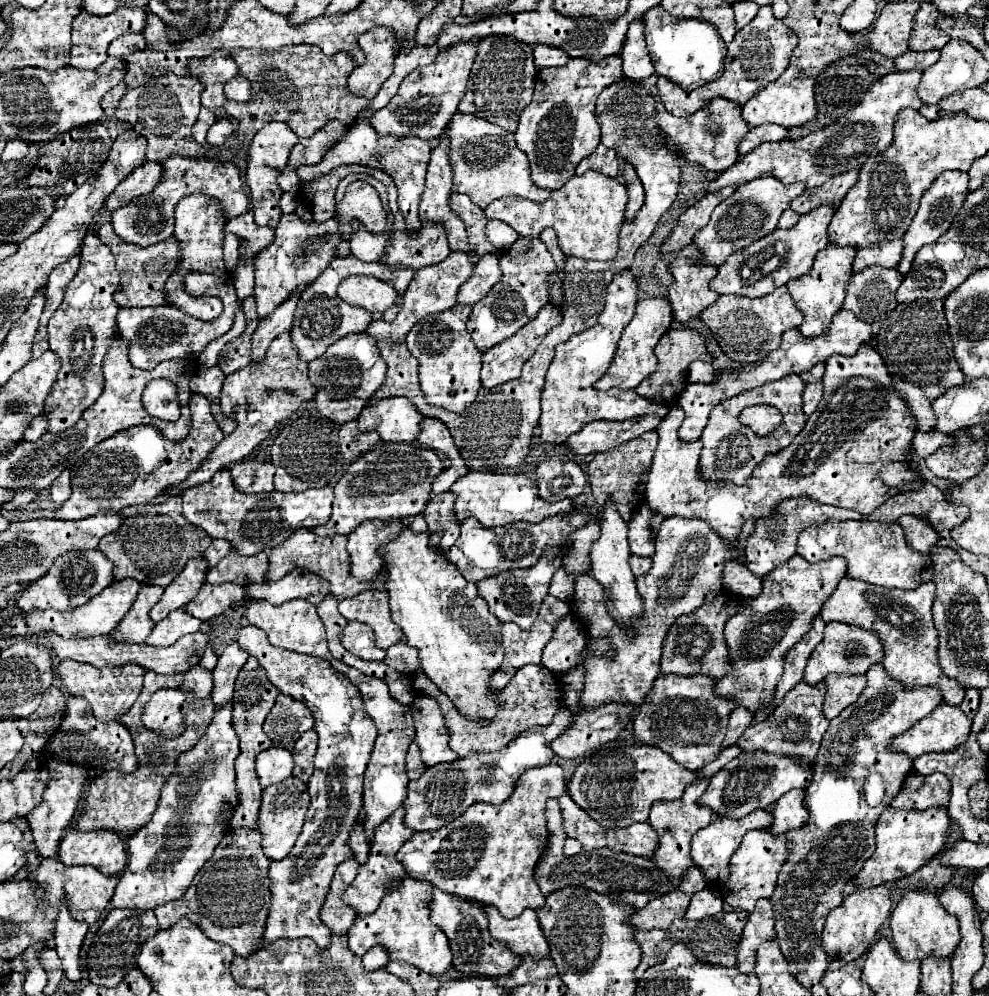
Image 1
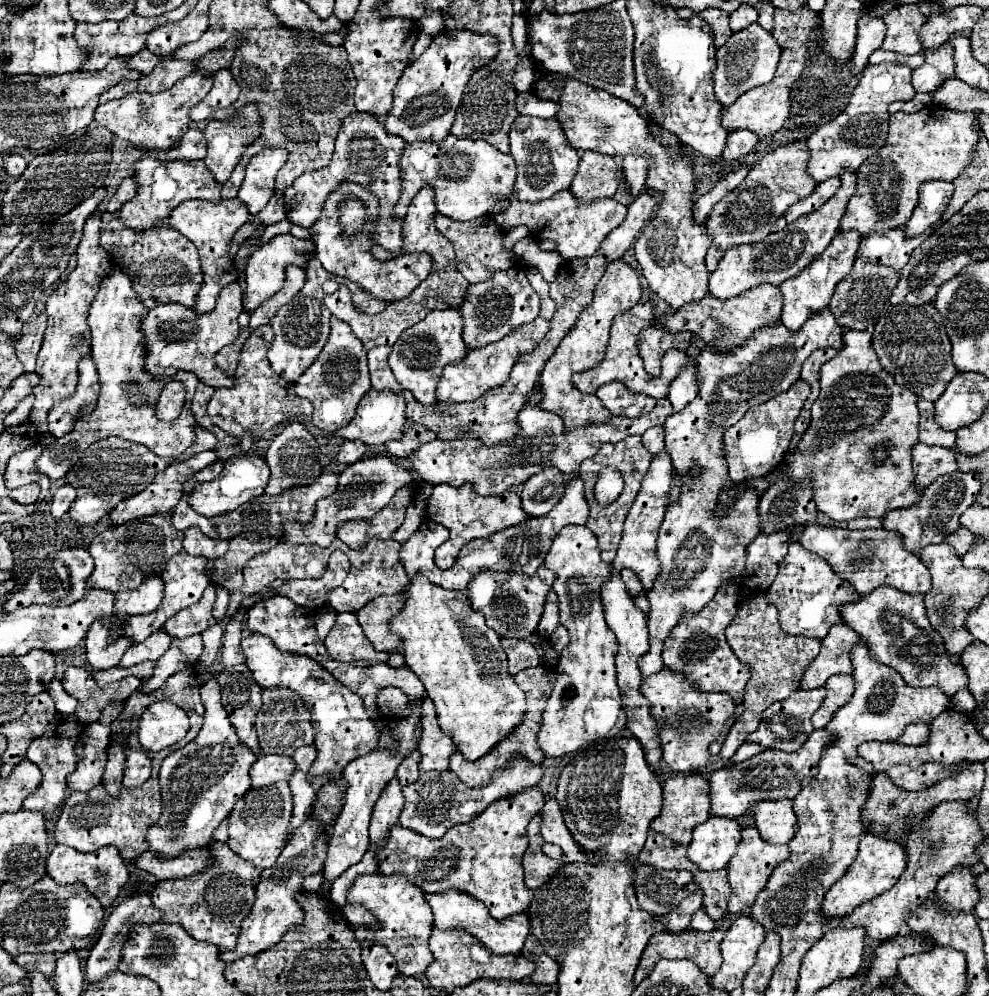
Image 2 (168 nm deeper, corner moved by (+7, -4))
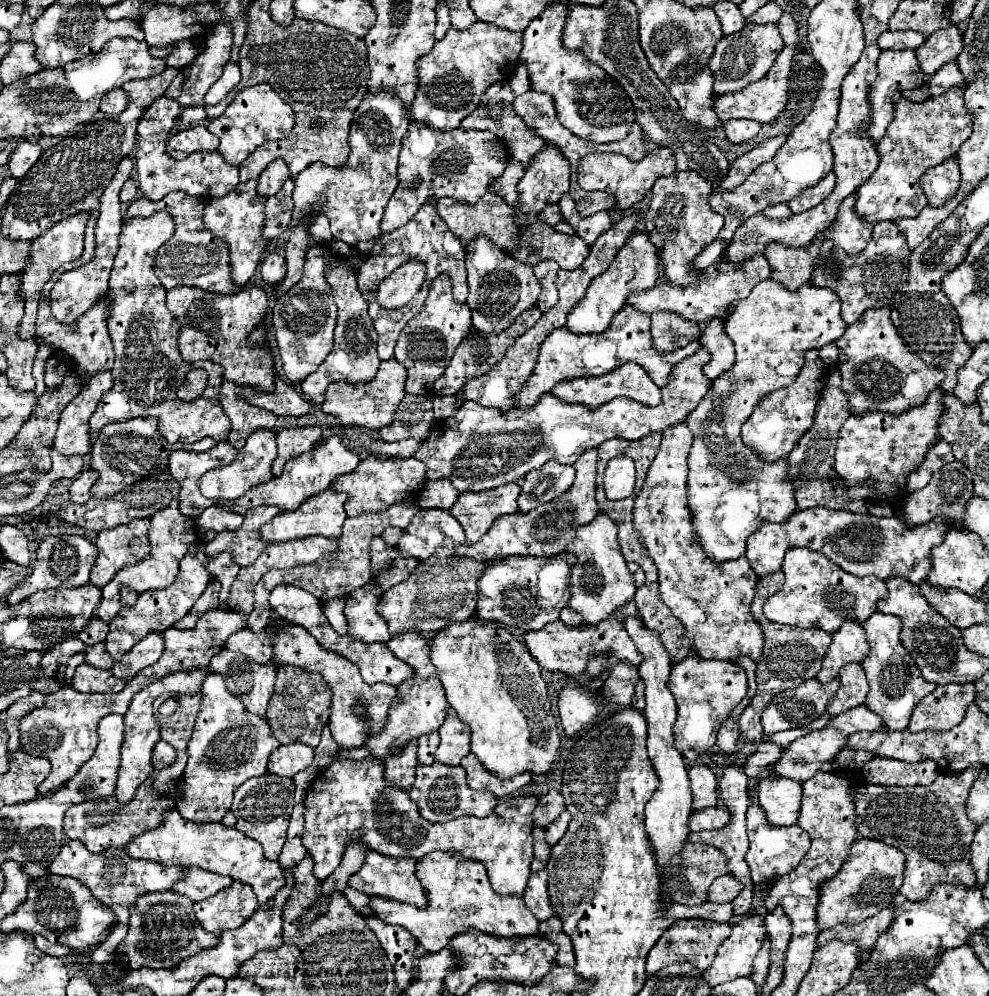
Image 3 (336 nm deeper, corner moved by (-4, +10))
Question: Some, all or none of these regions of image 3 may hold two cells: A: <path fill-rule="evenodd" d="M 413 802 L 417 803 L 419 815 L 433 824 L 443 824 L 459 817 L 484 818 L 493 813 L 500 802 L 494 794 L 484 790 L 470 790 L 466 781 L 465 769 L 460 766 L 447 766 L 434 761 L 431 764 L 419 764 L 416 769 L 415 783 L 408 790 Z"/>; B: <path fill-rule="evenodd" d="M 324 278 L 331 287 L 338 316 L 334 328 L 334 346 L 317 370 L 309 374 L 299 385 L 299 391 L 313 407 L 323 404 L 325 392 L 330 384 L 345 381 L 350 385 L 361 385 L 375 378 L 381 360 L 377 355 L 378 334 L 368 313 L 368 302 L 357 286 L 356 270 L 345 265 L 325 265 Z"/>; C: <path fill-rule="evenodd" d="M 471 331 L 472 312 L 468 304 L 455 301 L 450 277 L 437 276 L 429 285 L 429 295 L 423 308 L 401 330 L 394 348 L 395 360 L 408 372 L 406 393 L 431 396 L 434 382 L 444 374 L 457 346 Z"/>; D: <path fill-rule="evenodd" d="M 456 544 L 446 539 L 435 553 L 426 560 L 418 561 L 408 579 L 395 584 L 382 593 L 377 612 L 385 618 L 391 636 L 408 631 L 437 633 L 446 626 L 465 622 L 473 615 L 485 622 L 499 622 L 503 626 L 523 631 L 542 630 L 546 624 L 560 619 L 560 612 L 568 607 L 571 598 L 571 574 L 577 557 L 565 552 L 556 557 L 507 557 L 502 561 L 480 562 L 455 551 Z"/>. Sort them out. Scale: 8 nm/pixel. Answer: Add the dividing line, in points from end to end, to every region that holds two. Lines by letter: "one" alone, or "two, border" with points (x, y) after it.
A: one
B: one
C: one
D: two, border (488, 563), (477, 581), (476, 614)

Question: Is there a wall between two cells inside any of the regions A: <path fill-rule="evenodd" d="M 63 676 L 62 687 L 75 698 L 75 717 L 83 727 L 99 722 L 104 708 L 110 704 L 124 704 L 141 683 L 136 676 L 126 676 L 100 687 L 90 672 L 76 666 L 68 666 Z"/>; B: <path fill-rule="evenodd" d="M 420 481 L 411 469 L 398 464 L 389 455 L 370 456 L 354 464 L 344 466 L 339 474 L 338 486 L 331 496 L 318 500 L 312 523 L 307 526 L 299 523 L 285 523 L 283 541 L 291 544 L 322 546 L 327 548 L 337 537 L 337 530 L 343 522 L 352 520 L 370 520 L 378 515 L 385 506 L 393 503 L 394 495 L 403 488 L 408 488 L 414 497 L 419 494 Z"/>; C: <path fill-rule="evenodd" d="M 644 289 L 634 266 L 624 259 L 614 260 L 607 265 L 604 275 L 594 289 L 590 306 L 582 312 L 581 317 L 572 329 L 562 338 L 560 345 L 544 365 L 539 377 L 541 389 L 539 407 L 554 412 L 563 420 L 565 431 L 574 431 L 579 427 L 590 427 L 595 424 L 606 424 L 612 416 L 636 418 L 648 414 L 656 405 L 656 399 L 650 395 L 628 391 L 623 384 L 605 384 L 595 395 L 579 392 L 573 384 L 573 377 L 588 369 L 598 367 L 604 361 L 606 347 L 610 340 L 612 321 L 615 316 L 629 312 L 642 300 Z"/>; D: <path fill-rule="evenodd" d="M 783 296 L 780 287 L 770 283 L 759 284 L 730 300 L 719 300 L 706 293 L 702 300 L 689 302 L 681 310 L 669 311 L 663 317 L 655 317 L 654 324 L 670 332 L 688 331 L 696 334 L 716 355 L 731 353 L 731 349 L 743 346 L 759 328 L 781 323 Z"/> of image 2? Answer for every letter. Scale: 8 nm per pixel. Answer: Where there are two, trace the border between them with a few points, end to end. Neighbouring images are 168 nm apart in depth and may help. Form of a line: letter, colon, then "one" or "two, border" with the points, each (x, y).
A: one
B: one
C: two, border (594, 395), (603, 405), (613, 415)
D: one

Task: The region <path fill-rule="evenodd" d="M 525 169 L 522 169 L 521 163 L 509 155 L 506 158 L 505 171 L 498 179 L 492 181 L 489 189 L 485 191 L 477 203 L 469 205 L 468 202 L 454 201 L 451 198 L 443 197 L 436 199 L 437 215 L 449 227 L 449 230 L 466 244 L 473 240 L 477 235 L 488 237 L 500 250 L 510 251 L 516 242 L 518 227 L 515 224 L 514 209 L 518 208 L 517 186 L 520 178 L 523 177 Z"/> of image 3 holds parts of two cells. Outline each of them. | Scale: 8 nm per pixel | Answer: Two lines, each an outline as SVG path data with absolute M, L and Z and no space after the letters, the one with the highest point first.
M509 155L506 158L505 171L498 179L494 179L490 185L490 189L495 191L495 194L500 195L514 209L518 208L518 191L517 186L520 178L523 177L525 169L522 169L521 163Z
M490 188L485 191L485 195L482 195L477 203L472 205L469 205L468 202L459 202L443 197L436 199L434 209L437 209L438 217L464 244L471 242L477 235L484 235L499 246L500 250L510 251L516 242L518 227L515 224L514 208Z

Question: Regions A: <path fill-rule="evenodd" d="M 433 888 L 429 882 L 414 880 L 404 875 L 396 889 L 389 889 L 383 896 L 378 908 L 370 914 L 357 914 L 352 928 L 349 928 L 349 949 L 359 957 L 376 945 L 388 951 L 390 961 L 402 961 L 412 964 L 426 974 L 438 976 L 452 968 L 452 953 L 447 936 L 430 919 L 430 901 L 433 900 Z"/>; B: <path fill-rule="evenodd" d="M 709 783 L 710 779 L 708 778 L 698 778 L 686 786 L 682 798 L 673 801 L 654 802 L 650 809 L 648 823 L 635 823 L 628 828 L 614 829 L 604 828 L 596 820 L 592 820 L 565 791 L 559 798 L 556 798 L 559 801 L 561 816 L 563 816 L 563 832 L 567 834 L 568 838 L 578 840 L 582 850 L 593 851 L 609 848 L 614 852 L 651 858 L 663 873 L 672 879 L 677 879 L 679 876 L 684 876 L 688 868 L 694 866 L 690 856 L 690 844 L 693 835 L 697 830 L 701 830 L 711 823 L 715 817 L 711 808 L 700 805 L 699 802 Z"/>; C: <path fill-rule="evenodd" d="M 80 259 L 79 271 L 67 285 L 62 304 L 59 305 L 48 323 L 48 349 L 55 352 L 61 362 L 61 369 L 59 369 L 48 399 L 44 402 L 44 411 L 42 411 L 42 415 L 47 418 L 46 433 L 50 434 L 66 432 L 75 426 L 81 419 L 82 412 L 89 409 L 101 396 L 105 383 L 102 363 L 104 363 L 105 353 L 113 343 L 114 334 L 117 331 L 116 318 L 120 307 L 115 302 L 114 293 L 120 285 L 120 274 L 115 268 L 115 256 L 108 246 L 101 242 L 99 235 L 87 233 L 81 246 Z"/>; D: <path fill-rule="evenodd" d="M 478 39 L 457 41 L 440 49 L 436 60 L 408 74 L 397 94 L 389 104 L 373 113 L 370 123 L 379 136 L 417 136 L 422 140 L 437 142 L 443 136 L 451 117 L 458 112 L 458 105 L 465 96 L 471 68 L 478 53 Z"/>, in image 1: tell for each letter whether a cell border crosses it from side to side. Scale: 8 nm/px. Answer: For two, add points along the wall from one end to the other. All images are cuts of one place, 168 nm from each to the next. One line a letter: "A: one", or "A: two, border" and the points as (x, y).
A: one
B: two, border (647, 823), (656, 832), (658, 839), (651, 857)
C: one
D: one

